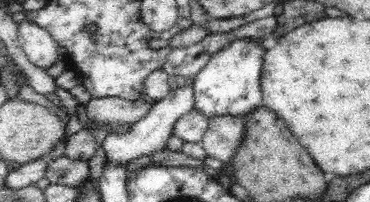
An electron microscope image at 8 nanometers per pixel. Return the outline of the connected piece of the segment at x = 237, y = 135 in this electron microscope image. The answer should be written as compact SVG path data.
M213 116L201 144L207 156L231 163L237 146L246 134L245 121L239 116Z

